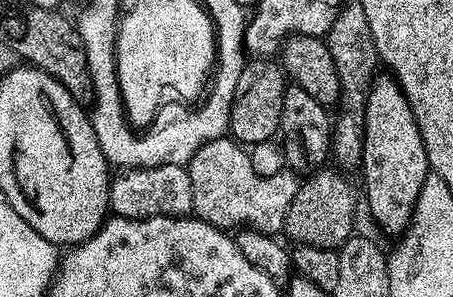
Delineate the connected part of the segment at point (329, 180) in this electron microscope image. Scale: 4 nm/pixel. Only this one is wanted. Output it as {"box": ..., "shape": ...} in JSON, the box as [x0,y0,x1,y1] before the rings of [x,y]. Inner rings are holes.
{"box":[284,169,360,249],"shape":[[[319,169],[309,176],[310,179],[299,186],[296,197],[288,209],[288,217],[284,235],[291,244],[316,246],[320,249],[337,249],[355,234],[354,218],[360,211],[360,191],[345,179],[343,172],[338,169],[326,171]]]}

